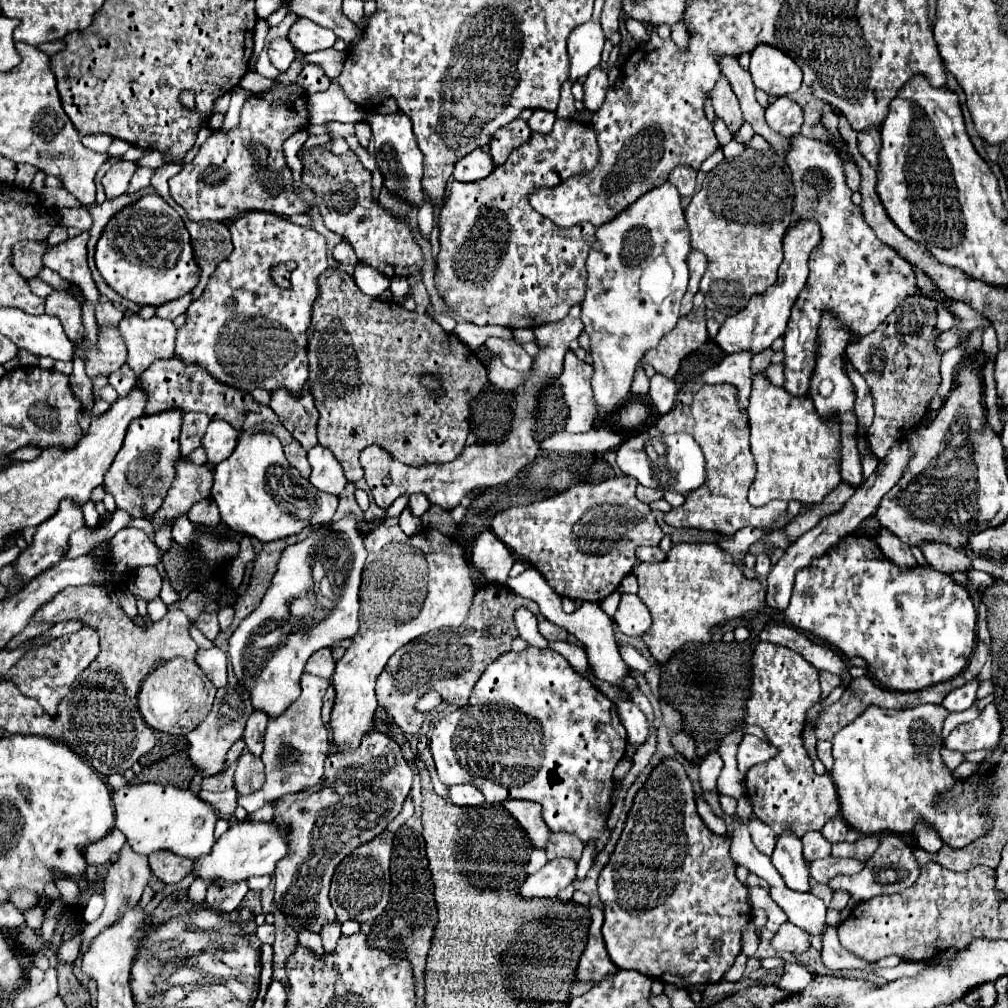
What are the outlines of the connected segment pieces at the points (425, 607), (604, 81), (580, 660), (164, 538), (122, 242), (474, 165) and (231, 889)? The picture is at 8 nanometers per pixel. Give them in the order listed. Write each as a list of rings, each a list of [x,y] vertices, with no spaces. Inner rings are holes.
[[[380,524],[368,532],[364,544],[368,558],[360,586],[360,630],[346,654],[336,662],[332,676],[336,704],[330,726],[338,748],[358,746],[362,734],[372,730],[372,718],[378,706],[374,684],[388,658],[400,646],[430,630],[444,626],[458,628],[468,616],[476,594],[464,548],[436,528],[424,528],[414,536],[406,536],[400,526],[386,528]]]
[[[598,64],[596,68],[592,68],[586,76],[586,82],[584,82],[584,104],[590,112],[596,112],[604,98],[606,98],[606,92],[608,92],[610,84],[608,84],[608,74],[606,70]]]
[[[550,642],[548,644],[552,650],[556,650],[558,654],[562,654],[572,666],[576,666],[576,670],[580,670],[580,674],[586,676],[586,668],[588,668],[588,658],[582,646],[578,644],[570,644],[570,642]]]
[[[164,523],[161,528],[155,533],[154,541],[158,544],[159,548],[162,548],[164,552],[167,552],[172,546],[172,526],[168,523]]]
[[[146,194],[134,204],[124,206],[106,224],[96,244],[96,266],[112,290],[140,306],[162,306],[180,298],[200,278],[184,220],[180,222],[180,214],[158,194]]]
[[[476,148],[474,152],[466,154],[464,158],[460,158],[454,164],[452,176],[454,176],[454,180],[460,180],[460,182],[476,182],[476,180],[486,178],[492,170],[494,170],[494,166],[492,166],[492,158],[490,158],[488,150]]]
[[[238,882],[236,886],[208,886],[206,902],[208,908],[218,910],[220,914],[230,914],[240,906],[246,892],[248,892],[246,882]]]

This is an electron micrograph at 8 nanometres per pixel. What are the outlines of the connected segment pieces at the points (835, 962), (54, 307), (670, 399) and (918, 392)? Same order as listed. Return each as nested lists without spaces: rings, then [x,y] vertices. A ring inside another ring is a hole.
[[[826,924],[822,930],[822,962],[832,970],[846,970],[846,968],[860,968],[860,958],[852,956],[848,950],[844,950],[838,942],[836,928]]]
[[[52,290],[52,294],[46,298],[46,314],[58,316],[66,330],[66,336],[72,342],[80,342],[84,336],[82,306],[68,290]]]
[[[654,374],[650,378],[650,392],[648,392],[652,412],[654,414],[668,414],[674,408],[676,392],[678,390],[676,390],[674,380],[664,378],[662,374]]]
[[[924,294],[908,296],[872,334],[856,338],[846,348],[846,358],[864,376],[874,398],[874,422],[866,432],[870,450],[880,460],[890,448],[930,410],[932,398],[940,390],[942,352],[936,348],[936,308]]]

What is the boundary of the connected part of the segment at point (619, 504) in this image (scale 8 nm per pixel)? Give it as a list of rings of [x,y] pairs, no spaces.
[[[630,476],[608,478],[600,484],[582,482],[548,500],[498,512],[492,520],[492,532],[514,554],[518,554],[522,560],[530,562],[536,570],[540,570],[540,574],[548,580],[548,584],[560,596],[582,600],[582,602],[586,600],[602,602],[606,596],[610,596],[620,586],[624,576],[632,572],[632,566],[638,562],[634,556],[636,548],[638,546],[658,546],[660,540],[664,538],[664,532],[656,524],[656,518],[650,512],[648,504],[636,498],[636,492],[634,492],[636,486],[638,486],[636,478],[630,478]]]

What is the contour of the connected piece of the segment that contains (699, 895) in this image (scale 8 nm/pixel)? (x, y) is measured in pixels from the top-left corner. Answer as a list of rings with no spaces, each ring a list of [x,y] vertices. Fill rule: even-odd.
[[[668,756],[664,758],[648,776],[646,784],[638,790],[638,794],[634,796],[634,804],[626,816],[626,824],[624,824],[624,830],[620,834],[620,840],[608,860],[608,864],[602,868],[600,872],[600,878],[598,878],[598,892],[600,892],[600,900],[604,904],[604,926],[602,926],[602,936],[604,936],[604,942],[606,942],[606,948],[608,948],[608,954],[612,958],[612,962],[622,968],[622,970],[638,970],[642,974],[648,974],[652,978],[658,978],[662,982],[670,982],[670,984],[676,984],[678,988],[688,988],[688,986],[694,986],[694,984],[714,984],[718,982],[728,970],[730,966],[734,964],[734,958],[740,954],[740,930],[744,924],[750,922],[752,918],[752,908],[750,908],[750,902],[748,902],[748,888],[742,886],[734,874],[736,870],[736,864],[732,862],[730,858],[730,852],[728,852],[728,838],[724,836],[718,836],[718,834],[712,834],[708,830],[708,826],[704,826],[702,818],[698,816],[696,812],[696,802],[694,802],[694,790],[692,790],[692,784],[690,784],[690,778],[684,770],[684,766]],[[714,940],[722,940],[722,950],[714,950],[712,948],[712,942]]]

